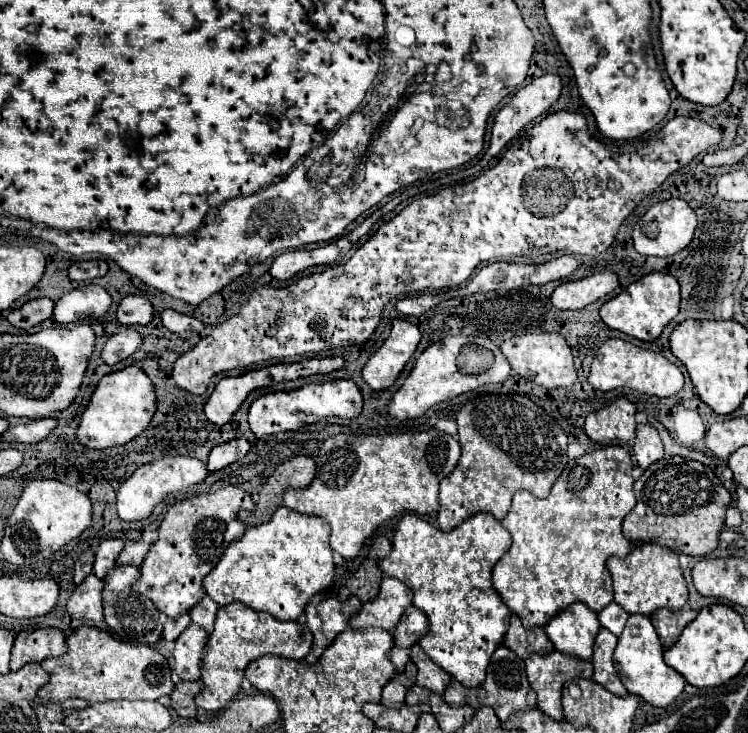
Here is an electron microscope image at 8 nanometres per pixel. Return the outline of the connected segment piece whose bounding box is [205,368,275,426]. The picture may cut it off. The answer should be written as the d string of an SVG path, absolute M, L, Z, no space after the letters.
M269 368L253 370L253 372L247 372L237 378L235 376L221 378L205 404L205 416L213 424L223 426L225 422L231 422L233 414L241 408L243 400L249 396L249 392L253 392L255 388L269 388L269 386L273 386L273 382L275 382L275 378Z

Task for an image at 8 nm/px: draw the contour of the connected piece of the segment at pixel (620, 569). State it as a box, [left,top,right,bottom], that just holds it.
[607,542,689,616]

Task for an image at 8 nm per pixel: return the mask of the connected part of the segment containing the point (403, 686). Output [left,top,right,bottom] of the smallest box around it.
[381,662,417,708]

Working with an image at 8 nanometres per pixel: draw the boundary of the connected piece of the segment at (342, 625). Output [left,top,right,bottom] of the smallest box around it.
[305,598,361,664]

